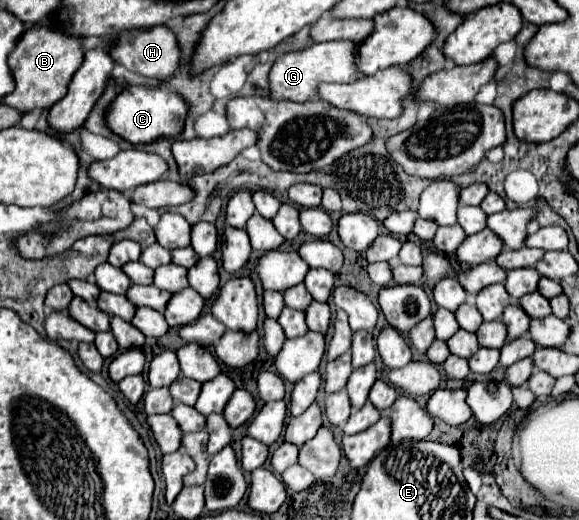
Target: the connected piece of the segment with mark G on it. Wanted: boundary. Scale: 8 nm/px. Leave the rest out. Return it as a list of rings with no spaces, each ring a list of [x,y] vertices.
[[[331,40],[331,42],[319,42],[299,52],[283,54],[275,60],[269,82],[271,82],[271,94],[275,100],[293,100],[293,102],[307,102],[317,96],[319,84],[323,82],[353,82],[359,78],[357,72],[357,48],[359,42],[353,40]]]

